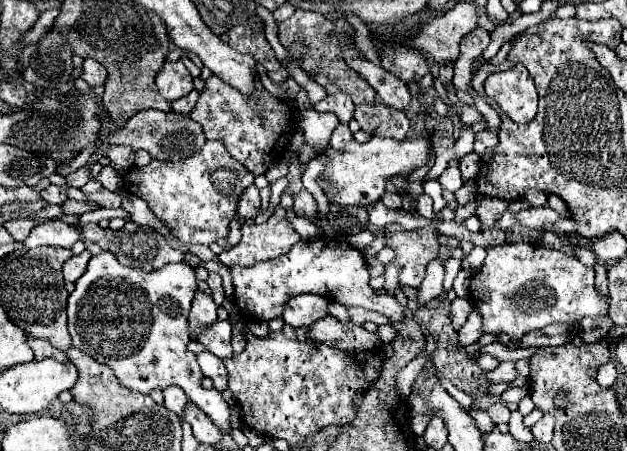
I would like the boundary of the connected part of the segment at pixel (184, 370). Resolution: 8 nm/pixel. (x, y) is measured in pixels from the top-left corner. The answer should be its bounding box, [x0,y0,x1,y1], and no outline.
[69,251,229,435]

